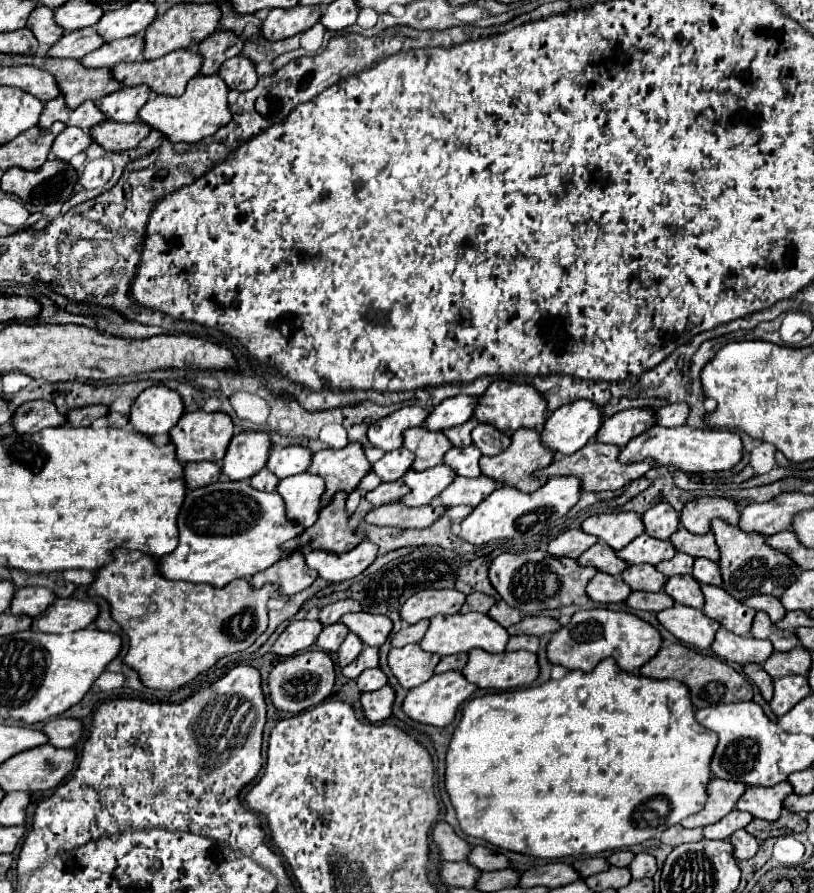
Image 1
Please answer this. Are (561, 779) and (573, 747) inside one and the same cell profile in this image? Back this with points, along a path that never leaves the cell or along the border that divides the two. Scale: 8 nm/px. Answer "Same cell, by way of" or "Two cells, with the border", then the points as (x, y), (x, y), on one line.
Same cell, by way of (568, 763)

